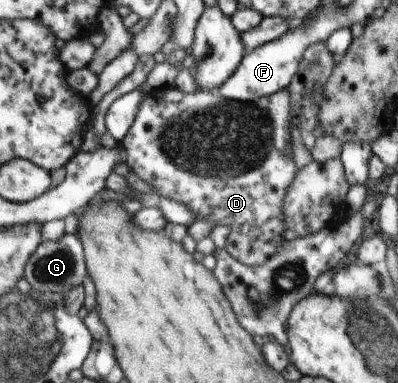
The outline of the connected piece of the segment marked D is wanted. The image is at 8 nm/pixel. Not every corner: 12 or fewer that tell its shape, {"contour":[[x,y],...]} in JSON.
{"contour":[[290,93],[143,97],[125,163],[224,250],[289,236]]}

